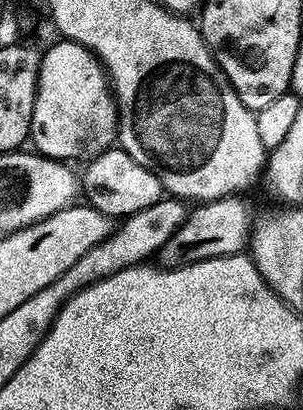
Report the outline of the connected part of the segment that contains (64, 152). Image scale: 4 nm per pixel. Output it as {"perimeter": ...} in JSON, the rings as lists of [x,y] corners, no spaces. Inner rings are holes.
{"perimeter":[[[59,38],[56,41],[51,49],[43,52],[43,61],[39,63],[39,83],[35,86],[35,105],[29,140],[30,143],[35,143],[34,151],[38,155],[60,162],[87,162],[116,143],[117,109],[113,89],[102,63],[96,60],[94,52],[73,40]]]}

